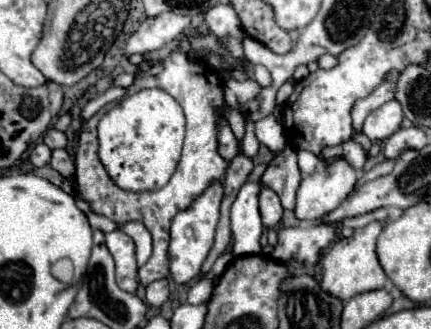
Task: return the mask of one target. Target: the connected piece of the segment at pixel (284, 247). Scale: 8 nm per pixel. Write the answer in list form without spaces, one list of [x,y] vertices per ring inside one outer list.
[[[301,224],[295,228],[279,230],[279,242],[275,246],[275,260],[279,262],[311,262],[315,264],[331,240],[337,234],[337,224]]]

